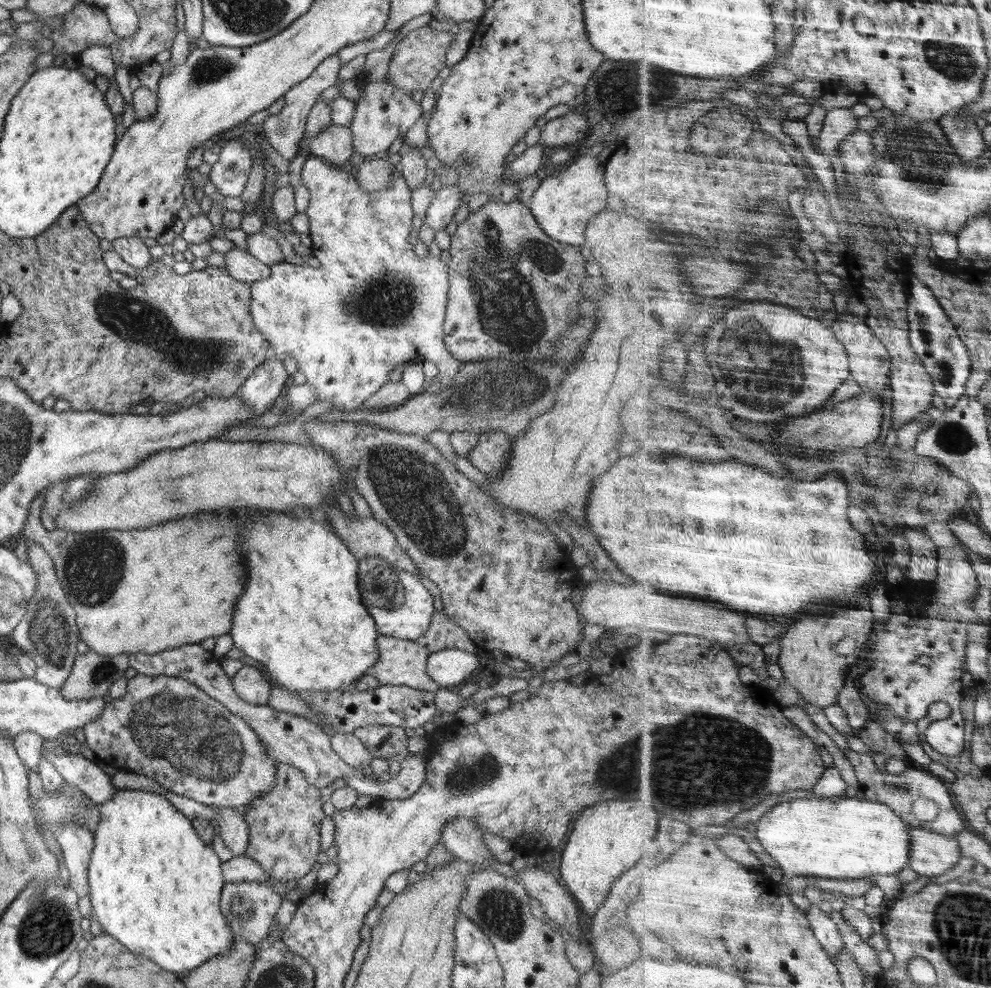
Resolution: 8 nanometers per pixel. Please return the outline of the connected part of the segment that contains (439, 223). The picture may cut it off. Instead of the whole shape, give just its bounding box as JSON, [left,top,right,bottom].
[425,186,463,231]

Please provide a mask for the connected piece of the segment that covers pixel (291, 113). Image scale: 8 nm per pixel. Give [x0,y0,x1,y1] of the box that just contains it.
[259,54,342,162]

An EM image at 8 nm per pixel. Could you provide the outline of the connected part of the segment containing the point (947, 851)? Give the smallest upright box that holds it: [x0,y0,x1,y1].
[909,827,962,877]

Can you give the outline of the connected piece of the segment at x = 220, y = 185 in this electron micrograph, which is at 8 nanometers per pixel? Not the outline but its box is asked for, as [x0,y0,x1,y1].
[209,138,253,198]

